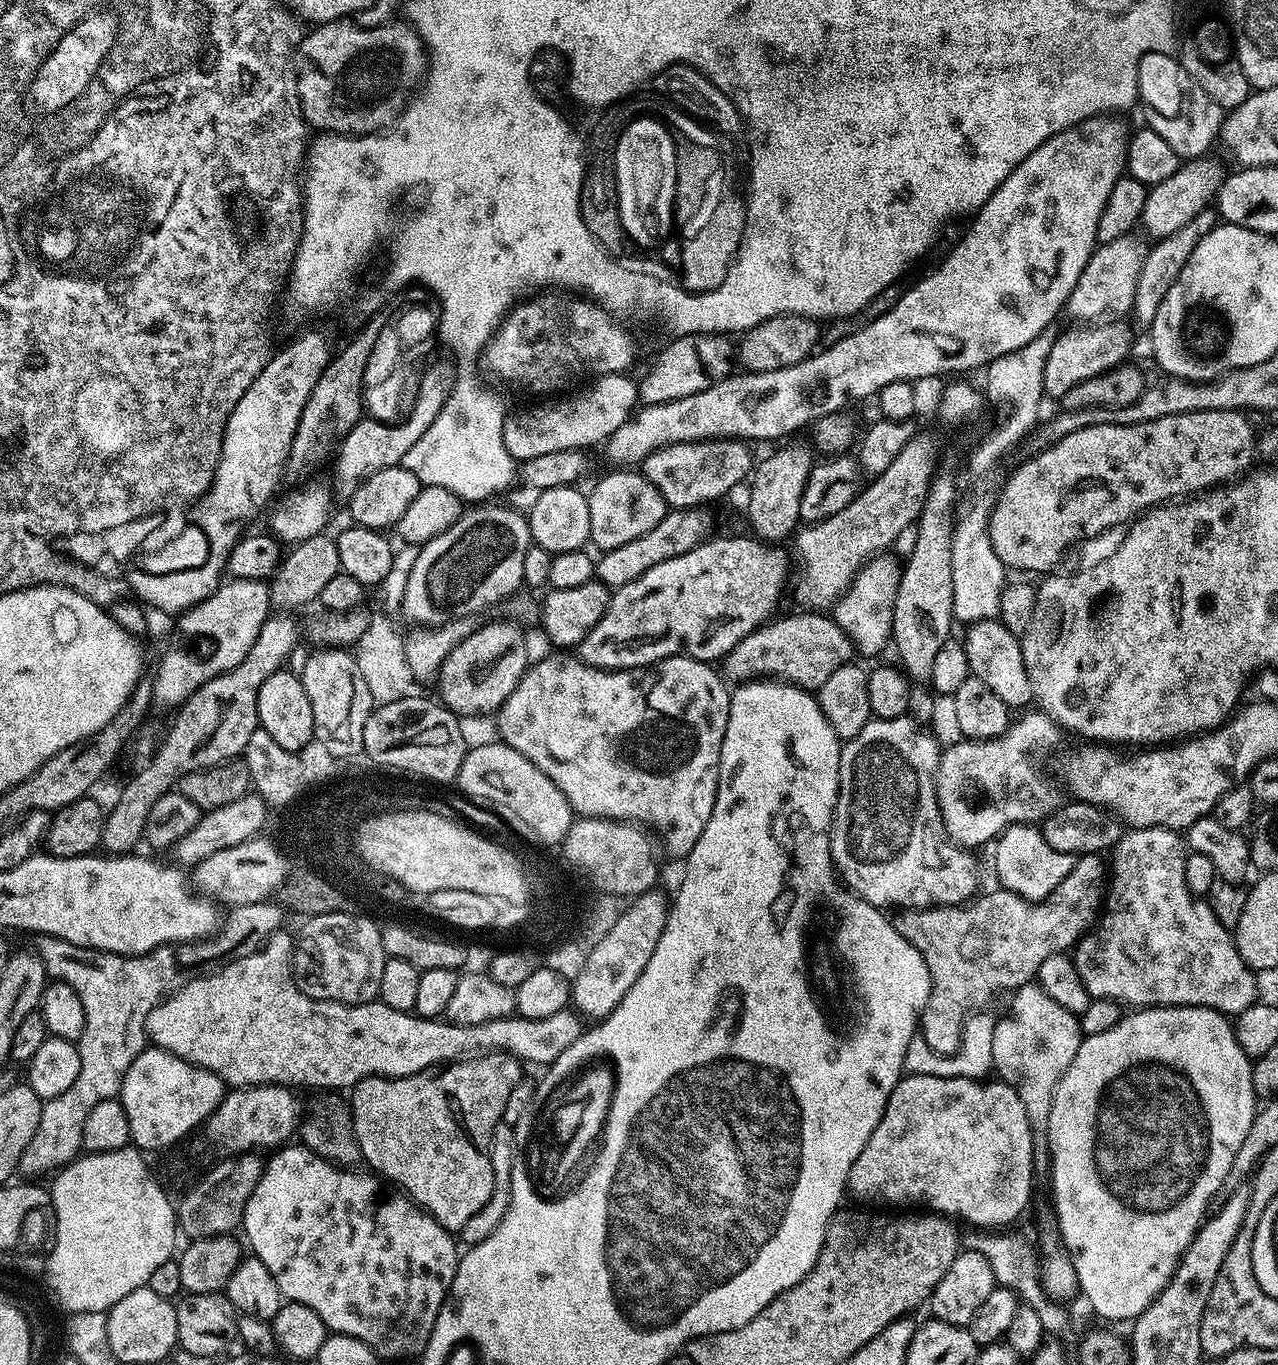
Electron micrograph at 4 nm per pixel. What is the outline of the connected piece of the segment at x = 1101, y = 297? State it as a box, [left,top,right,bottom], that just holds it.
[1068,234,1146,316]

